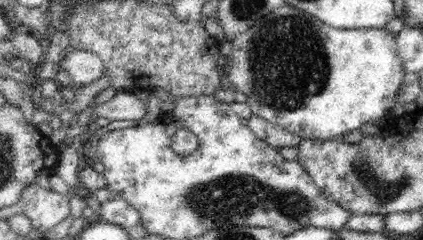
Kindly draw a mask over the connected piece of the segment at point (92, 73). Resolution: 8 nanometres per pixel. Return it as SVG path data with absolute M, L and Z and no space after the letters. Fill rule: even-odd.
M70 49L70 52L61 58L59 68L63 68L69 75L74 88L88 86L104 75L104 62L97 54L76 49Z

